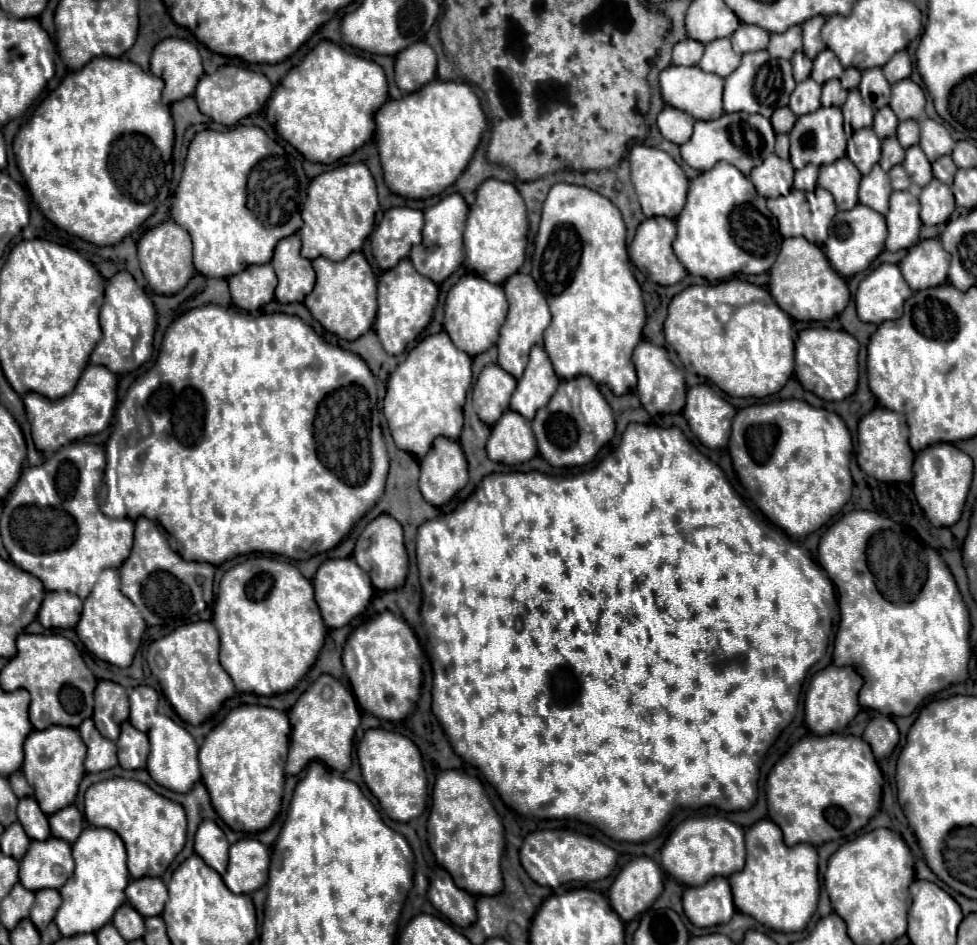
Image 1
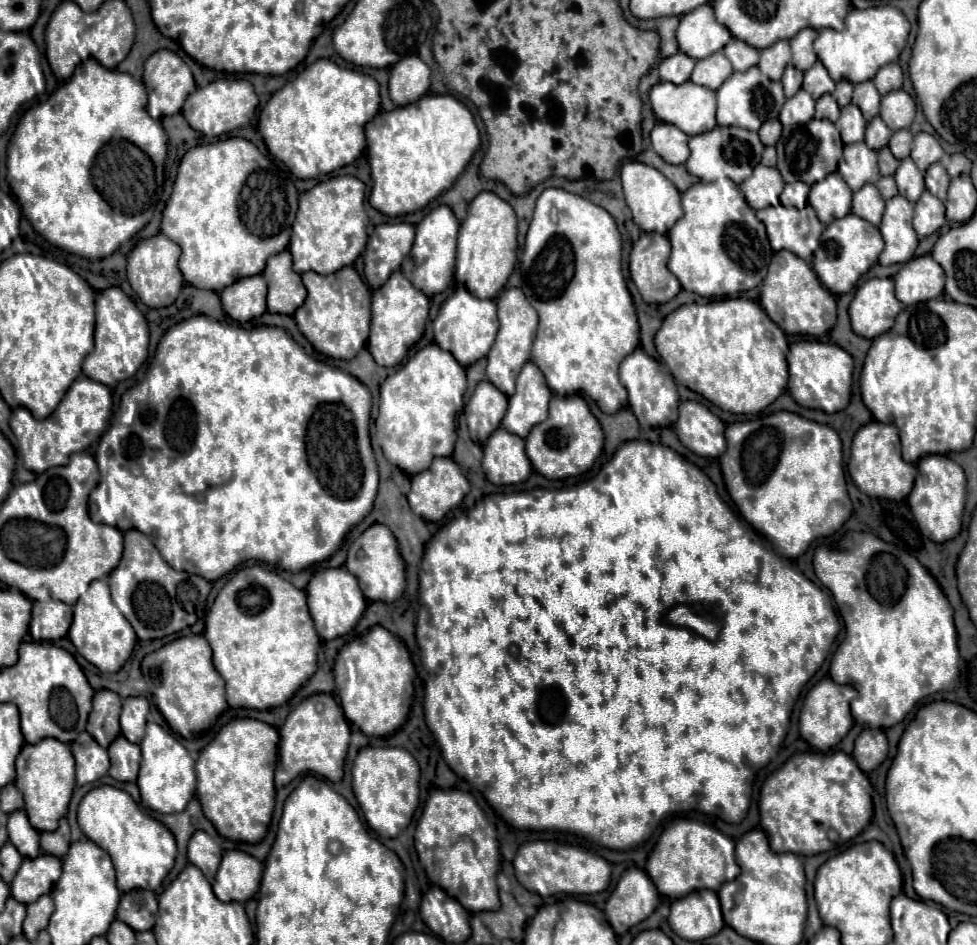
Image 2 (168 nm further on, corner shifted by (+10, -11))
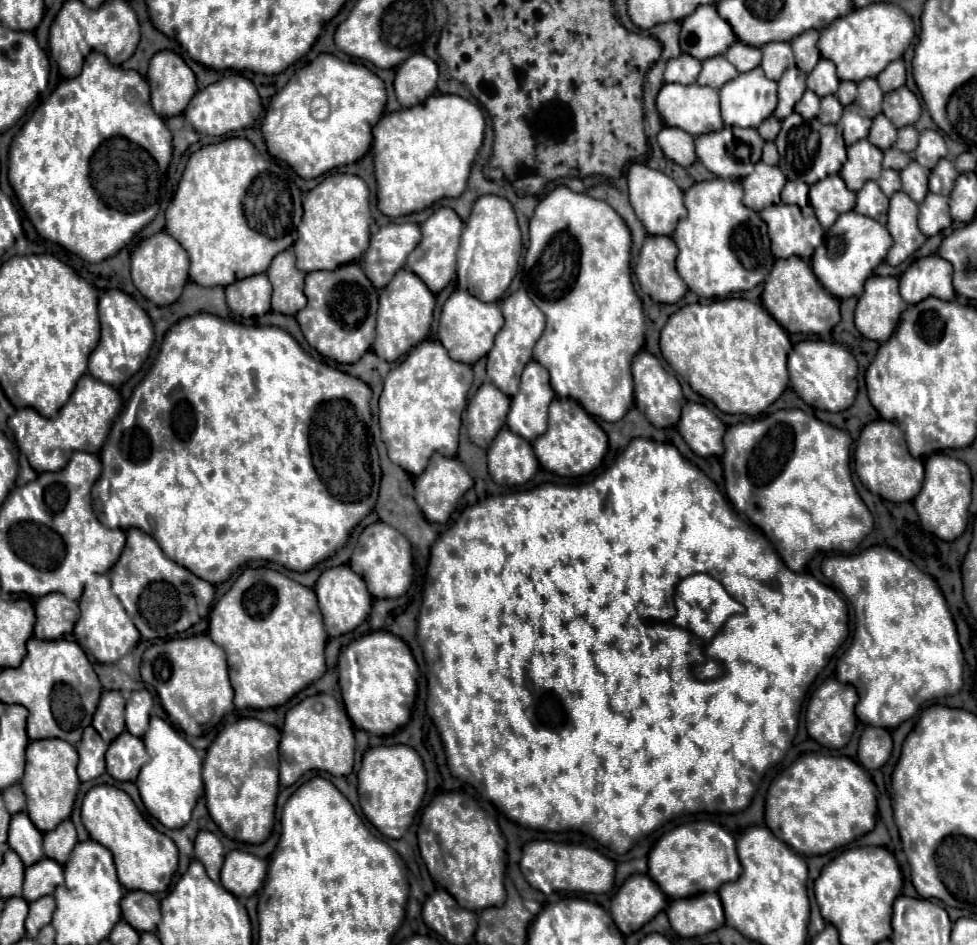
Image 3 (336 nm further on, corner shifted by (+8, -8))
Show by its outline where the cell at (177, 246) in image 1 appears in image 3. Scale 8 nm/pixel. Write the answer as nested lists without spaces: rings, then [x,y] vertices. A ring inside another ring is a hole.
[[[159,231],[139,243],[131,255],[131,279],[145,299],[155,305],[169,305],[181,297],[181,291],[187,283],[189,257],[183,247],[165,231]]]

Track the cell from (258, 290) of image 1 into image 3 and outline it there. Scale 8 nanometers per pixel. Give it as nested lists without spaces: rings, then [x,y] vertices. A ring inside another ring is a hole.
[[[265,273],[227,285],[225,295],[227,307],[241,317],[259,317],[271,309],[271,285]]]

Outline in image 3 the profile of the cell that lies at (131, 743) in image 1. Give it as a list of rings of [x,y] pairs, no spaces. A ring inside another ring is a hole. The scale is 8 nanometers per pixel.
[[[121,733],[107,749],[107,773],[117,781],[135,781],[141,765],[149,761],[145,745],[131,733]]]

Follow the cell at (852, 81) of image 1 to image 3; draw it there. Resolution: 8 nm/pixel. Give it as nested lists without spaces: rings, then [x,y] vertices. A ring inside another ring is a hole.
[[[841,81],[839,85],[839,91],[837,91],[837,97],[841,101],[841,105],[849,105],[855,101],[857,97],[857,85],[853,81]]]

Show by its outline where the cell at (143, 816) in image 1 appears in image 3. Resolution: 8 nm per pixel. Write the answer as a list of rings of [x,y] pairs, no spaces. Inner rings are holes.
[[[95,785],[89,789],[83,799],[81,819],[91,839],[113,853],[117,877],[125,889],[161,893],[169,887],[171,877],[177,871],[177,847],[141,815],[133,799],[123,789],[113,785]]]

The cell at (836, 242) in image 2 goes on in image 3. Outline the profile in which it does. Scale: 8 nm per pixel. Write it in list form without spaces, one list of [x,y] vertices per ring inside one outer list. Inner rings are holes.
[[[849,211],[843,213],[833,227],[827,229],[825,235],[825,247],[819,247],[813,253],[811,267],[821,285],[833,293],[837,299],[845,297],[859,297],[865,279],[873,273],[873,269],[885,259],[889,245],[893,239],[889,237],[887,227],[883,227],[879,221],[873,221],[871,217],[865,217],[861,213]]]

